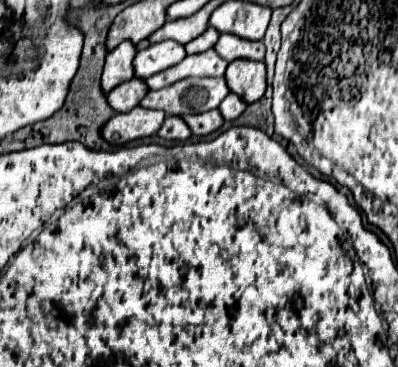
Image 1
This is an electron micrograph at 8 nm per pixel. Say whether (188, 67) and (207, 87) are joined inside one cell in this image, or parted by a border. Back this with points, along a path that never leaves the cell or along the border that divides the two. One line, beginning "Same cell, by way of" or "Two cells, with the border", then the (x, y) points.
Two cells, with the border (149, 91), (159, 90), (160, 88), (171, 86), (172, 84), (175, 84), (176, 82), (183, 80), (184, 78), (220, 76), (224, 77)

